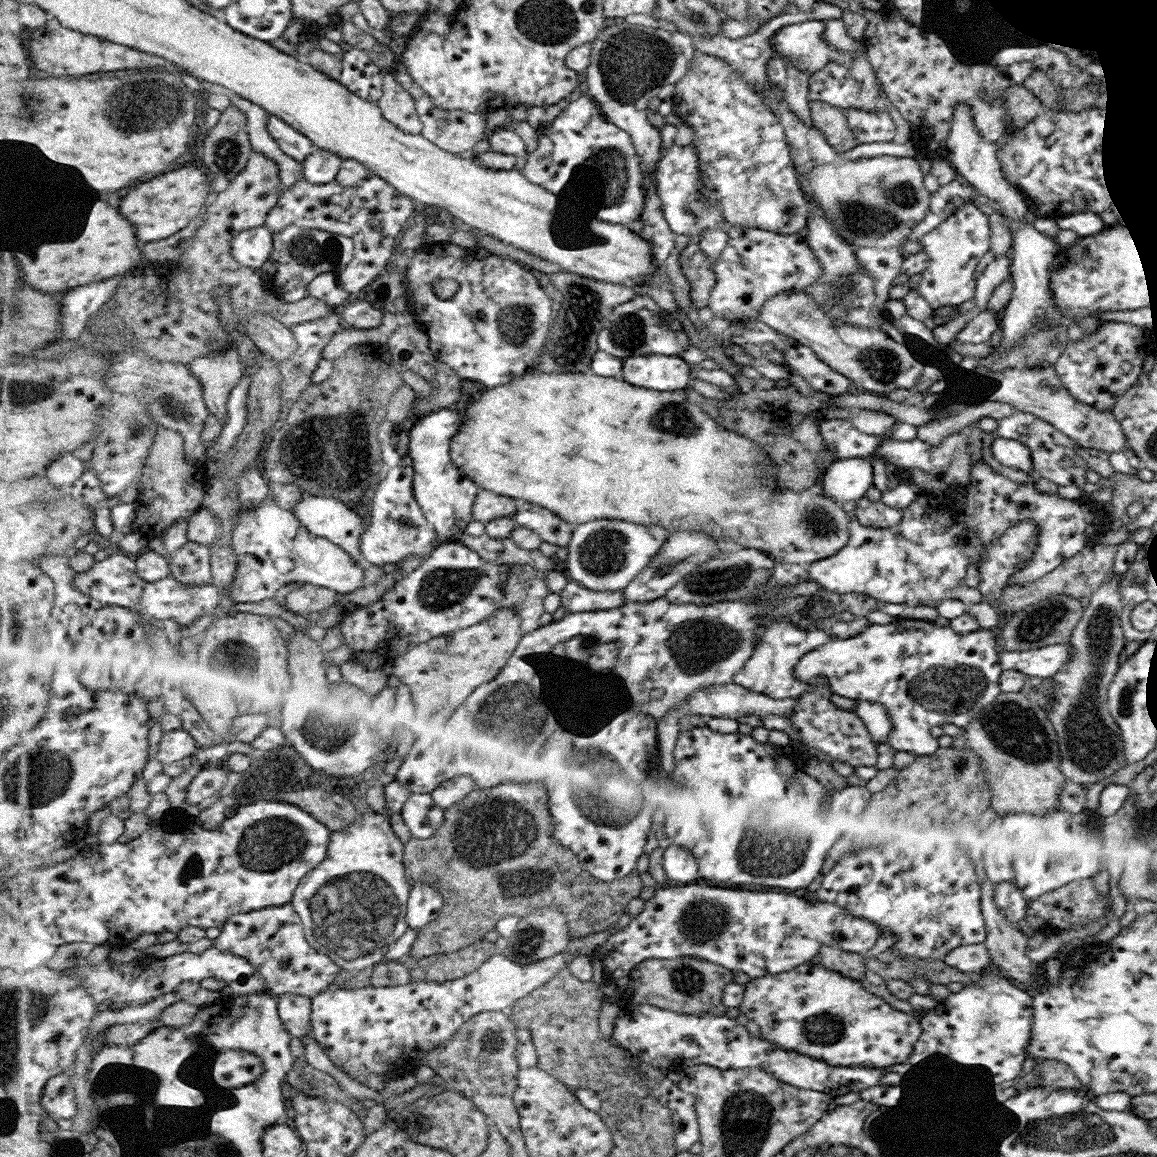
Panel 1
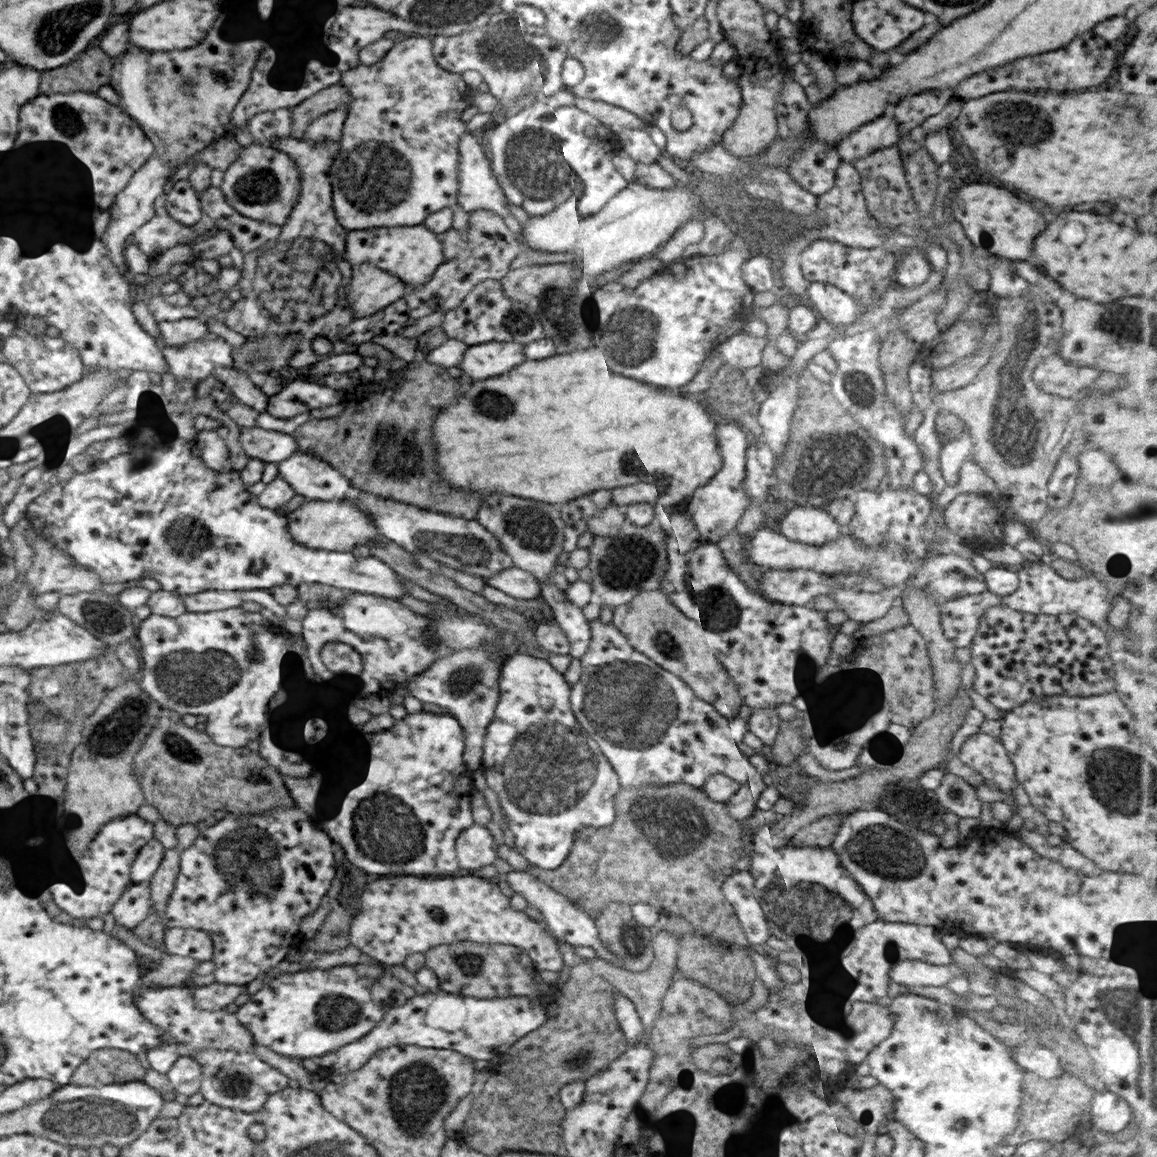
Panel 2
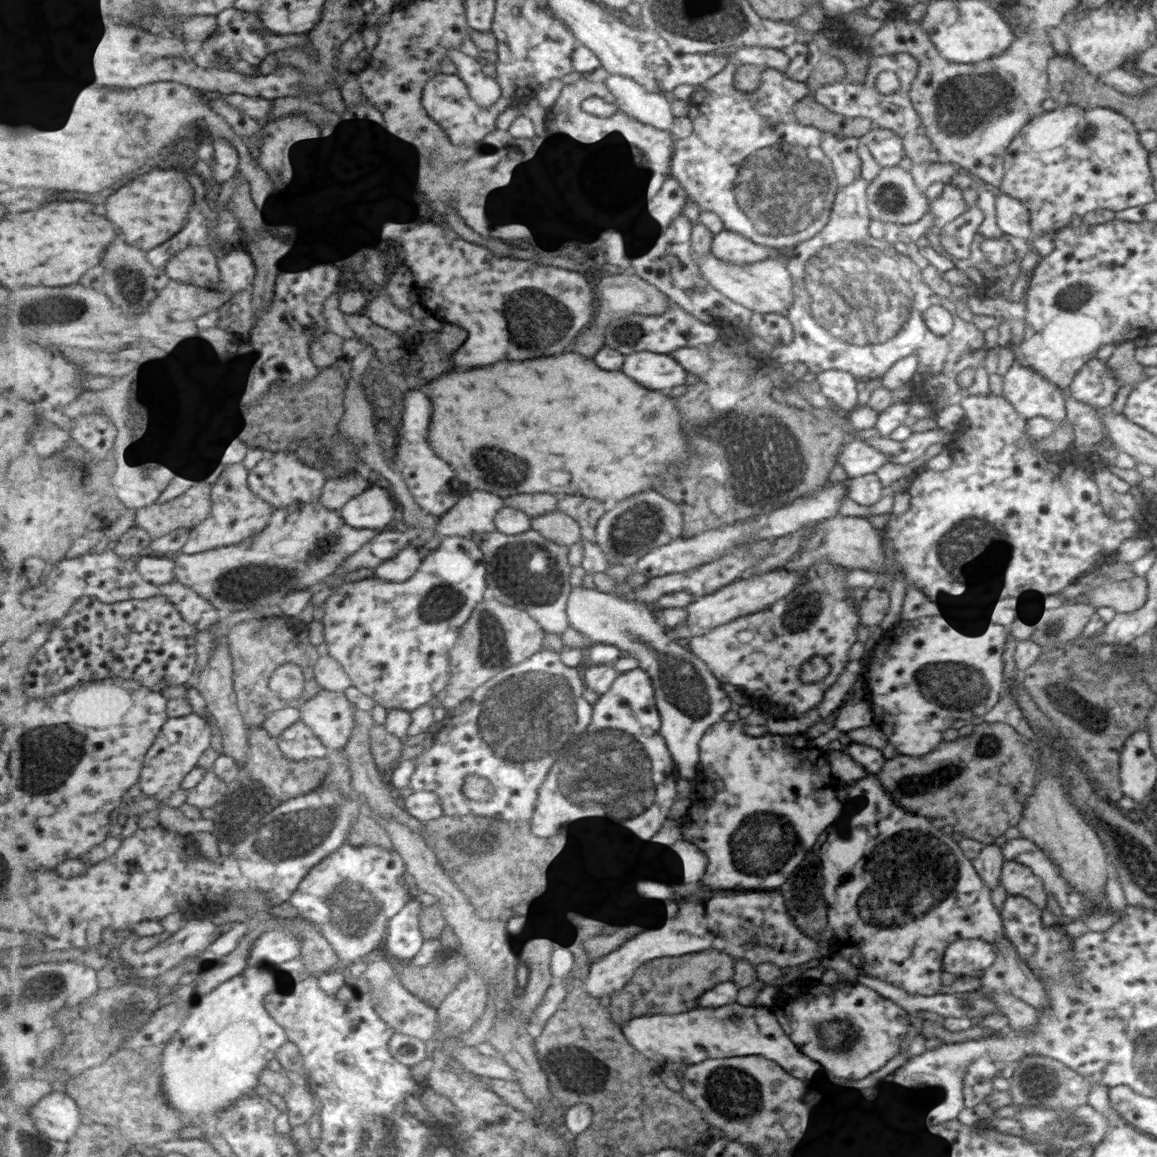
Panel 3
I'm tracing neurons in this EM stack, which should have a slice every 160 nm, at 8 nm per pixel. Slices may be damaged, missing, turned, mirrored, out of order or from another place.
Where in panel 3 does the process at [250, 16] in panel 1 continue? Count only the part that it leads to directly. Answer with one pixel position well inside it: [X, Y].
[287, 7]

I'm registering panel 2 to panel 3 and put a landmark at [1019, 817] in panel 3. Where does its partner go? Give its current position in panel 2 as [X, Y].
[133, 804]

